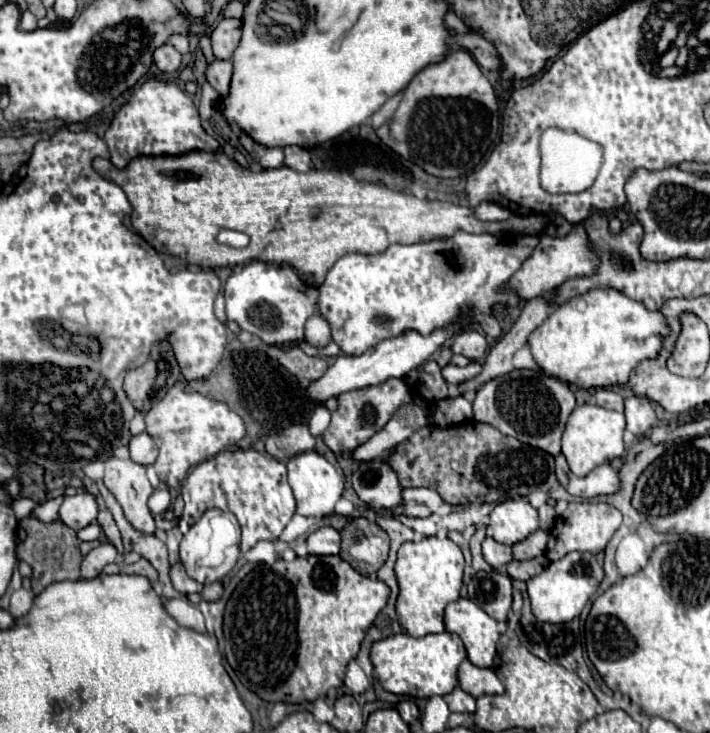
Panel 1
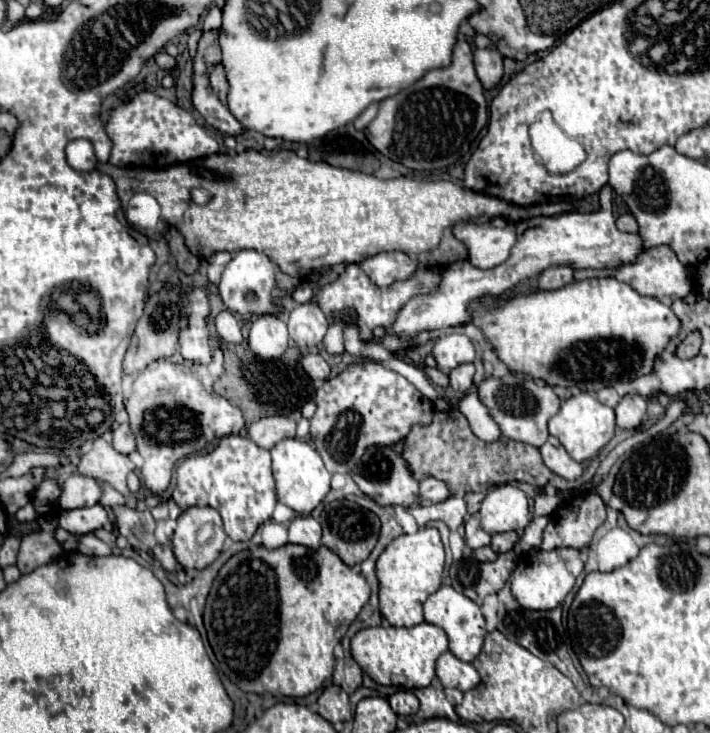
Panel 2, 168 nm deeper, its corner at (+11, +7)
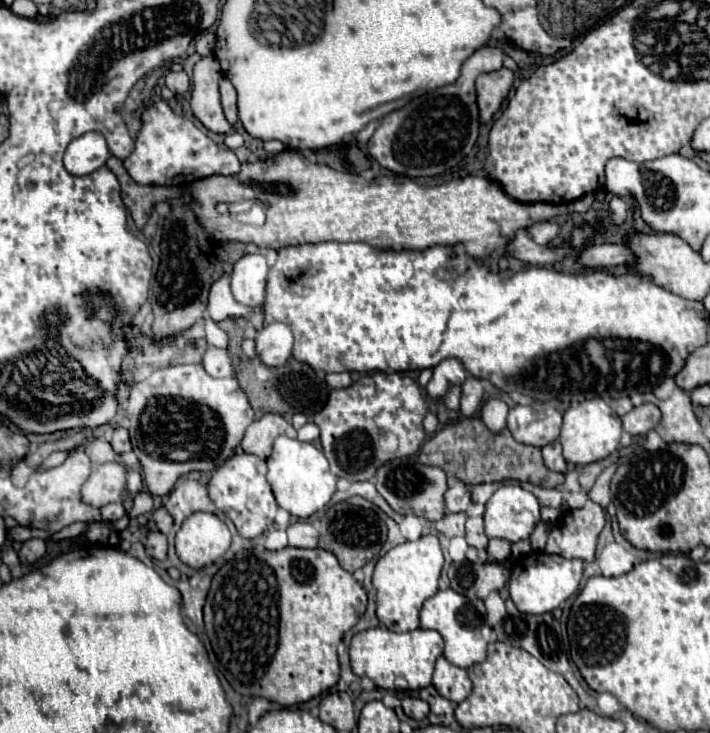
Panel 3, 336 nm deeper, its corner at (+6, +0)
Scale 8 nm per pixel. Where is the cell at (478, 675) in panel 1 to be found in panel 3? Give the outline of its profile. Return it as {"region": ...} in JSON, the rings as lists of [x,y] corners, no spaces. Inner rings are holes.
{"region":[[[444,657],[436,661],[432,685],[442,697],[450,699],[452,703],[460,703],[472,693],[472,681],[468,677],[468,671],[448,663]]]}

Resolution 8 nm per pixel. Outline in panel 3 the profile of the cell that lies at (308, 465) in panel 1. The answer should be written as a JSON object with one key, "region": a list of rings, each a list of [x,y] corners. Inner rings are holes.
{"region":[[[284,435],[274,441],[274,451],[268,457],[268,483],[278,505],[294,517],[308,519],[316,511],[324,509],[336,491],[336,481],[338,477],[332,475],[326,457],[312,443],[290,439]]]}

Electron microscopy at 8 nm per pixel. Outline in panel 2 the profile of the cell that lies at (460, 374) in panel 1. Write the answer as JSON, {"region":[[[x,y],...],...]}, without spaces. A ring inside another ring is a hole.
{"region":[[[461,364],[461,366],[453,368],[449,372],[451,388],[459,390],[459,392],[467,392],[473,386],[473,374],[475,374],[475,366],[473,364]]]}

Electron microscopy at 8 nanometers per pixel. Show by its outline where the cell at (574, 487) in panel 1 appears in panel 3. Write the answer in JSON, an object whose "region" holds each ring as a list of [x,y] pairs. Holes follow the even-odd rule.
{"region":[[[558,441],[548,443],[546,447],[542,447],[542,455],[544,455],[544,465],[548,469],[558,471],[558,473],[568,473],[568,465],[562,457],[562,445]]]}

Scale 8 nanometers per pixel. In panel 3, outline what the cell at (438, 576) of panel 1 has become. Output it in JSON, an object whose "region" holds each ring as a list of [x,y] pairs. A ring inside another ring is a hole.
{"region":[[[422,535],[418,541],[406,541],[390,549],[378,559],[372,585],[376,587],[376,615],[384,627],[390,631],[414,631],[420,627],[420,609],[428,597],[438,591],[440,571],[444,565],[444,555],[436,535]]]}

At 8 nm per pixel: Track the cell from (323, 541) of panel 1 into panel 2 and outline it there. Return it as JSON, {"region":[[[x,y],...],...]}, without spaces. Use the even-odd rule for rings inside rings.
{"region":[[[295,516],[289,524],[289,542],[301,544],[311,550],[319,548],[321,544],[321,526],[311,516]]]}

